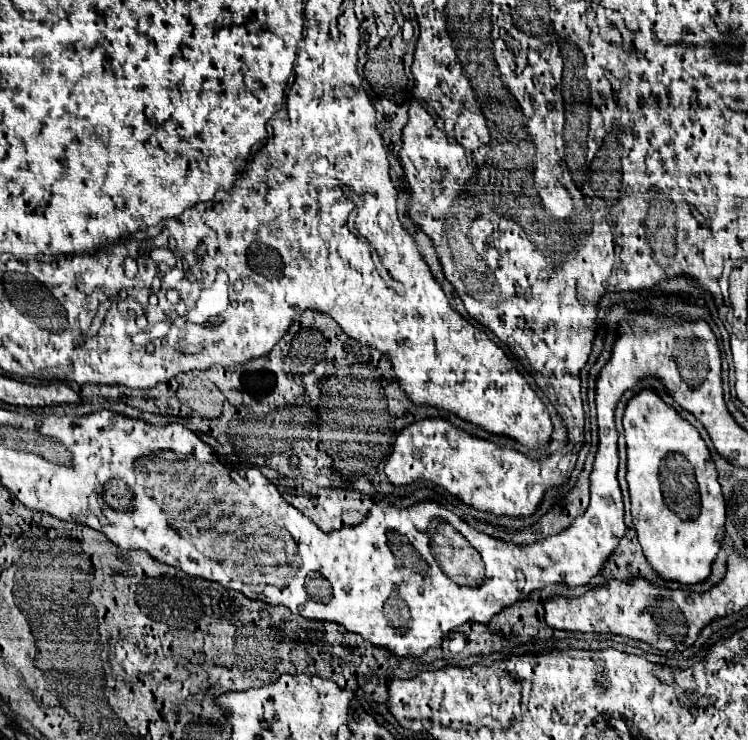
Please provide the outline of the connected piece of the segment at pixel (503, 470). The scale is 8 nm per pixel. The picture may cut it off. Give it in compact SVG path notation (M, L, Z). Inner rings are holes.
M427 418L399 432L385 474L393 486L409 486L417 480L431 482L475 510L527 518L539 508L549 488L567 484L575 462L577 452L559 452L547 460L549 468L543 468L543 460L529 460L511 448L469 436L443 418Z

